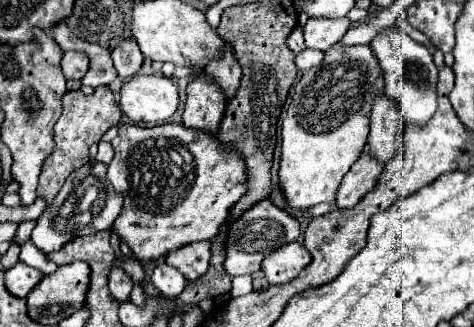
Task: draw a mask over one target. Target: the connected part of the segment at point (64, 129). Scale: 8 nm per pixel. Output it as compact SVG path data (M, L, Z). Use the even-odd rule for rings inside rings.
M98 86L98 88L94 90L94 94L90 94L90 96L82 94L80 90L78 90L78 92L68 90L68 92L64 94L64 98L62 98L62 114L60 114L56 126L54 126L56 150L44 160L44 170L42 170L42 174L40 174L40 184L38 184L38 198L44 198L44 200L46 200L46 206L48 206L48 202L52 202L52 198L56 198L56 194L60 192L60 186L64 184L64 180L68 178L68 174L88 162L88 146L90 146L90 142L98 142L110 126L118 124L120 116L122 116L120 106L116 104L112 92L110 92L106 86Z

